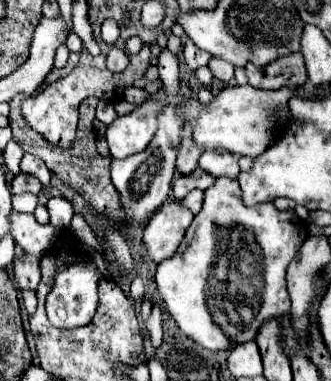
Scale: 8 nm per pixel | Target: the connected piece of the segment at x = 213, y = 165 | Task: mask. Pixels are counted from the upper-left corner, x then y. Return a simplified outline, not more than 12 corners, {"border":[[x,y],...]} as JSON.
{"border":[[204,151],[200,167],[214,177],[238,177],[238,157],[228,151]]}

